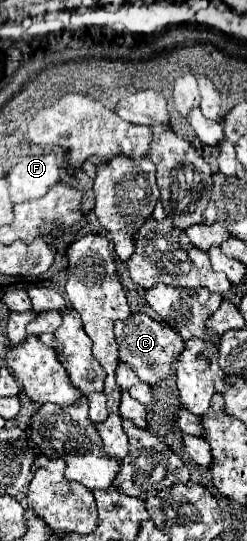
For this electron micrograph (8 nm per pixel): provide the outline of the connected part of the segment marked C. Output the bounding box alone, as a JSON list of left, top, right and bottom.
[115,314,185,386]

